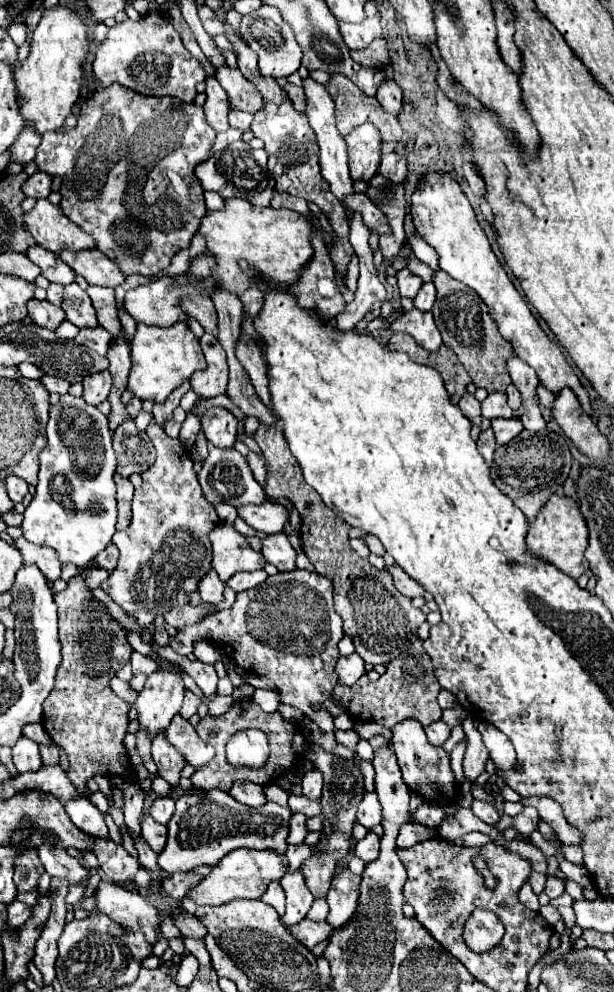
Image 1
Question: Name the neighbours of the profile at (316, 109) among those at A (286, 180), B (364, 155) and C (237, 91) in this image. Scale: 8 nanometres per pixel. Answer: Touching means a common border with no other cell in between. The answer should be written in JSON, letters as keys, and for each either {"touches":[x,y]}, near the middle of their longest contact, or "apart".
{"A":{"touches":[319,162]},"B":{"touches":[347,159]},"C":"apart"}

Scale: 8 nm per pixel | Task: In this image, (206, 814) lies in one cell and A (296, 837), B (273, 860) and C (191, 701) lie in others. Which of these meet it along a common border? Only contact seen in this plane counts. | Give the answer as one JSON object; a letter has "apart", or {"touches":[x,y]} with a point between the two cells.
{"A":{"touches":[289,829]},"B":{"touches":[248,848]},"C":"apart"}

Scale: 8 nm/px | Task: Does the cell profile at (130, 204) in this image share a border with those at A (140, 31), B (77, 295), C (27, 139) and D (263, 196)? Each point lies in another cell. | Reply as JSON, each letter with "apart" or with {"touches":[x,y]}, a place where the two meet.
{"A":{"touches":[146,95]},"B":"apart","C":{"touches":[37,147]},"D":{"touches":[196,176]}}

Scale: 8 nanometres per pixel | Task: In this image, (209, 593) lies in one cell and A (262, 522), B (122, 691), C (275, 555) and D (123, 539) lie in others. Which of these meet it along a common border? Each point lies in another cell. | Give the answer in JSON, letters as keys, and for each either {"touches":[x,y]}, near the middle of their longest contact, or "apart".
{"A":"apart","B":"apart","C":"apart","D":{"touches":[202,578]}}

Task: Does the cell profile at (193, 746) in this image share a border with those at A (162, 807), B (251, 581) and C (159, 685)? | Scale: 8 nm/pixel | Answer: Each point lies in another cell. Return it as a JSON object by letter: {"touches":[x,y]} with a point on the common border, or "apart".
{"A":"apart","B":"apart","C":{"touches":[170,722]}}

